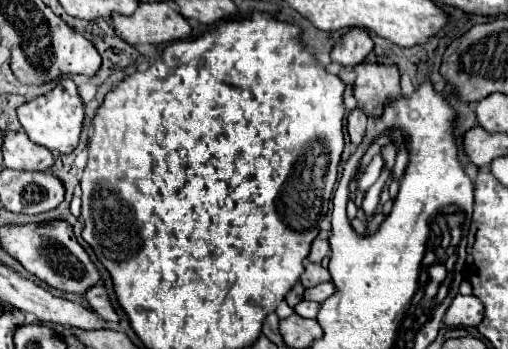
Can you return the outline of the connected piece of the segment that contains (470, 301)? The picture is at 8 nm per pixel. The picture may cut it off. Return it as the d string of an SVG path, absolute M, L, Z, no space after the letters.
M457 294L445 314L445 324L451 328L477 326L483 320L483 314L485 314L485 306L481 304L479 298L475 298L473 294L471 296Z

